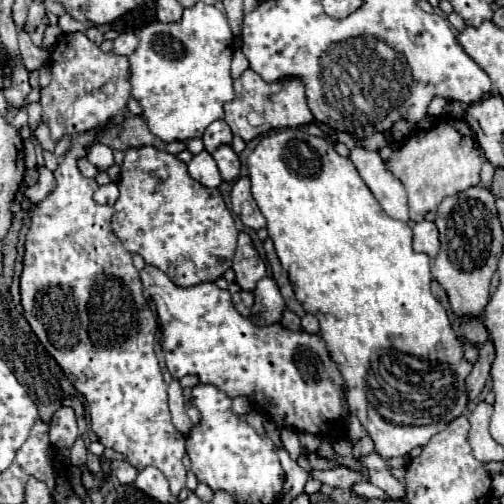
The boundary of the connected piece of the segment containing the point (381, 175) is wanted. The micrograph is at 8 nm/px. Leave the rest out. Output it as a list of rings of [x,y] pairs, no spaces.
[[[355,147],[349,155],[353,165],[357,167],[361,179],[375,195],[381,209],[399,221],[409,221],[409,209],[407,209],[407,195],[401,185],[387,169],[385,161],[379,157],[377,151],[365,151],[361,147]]]

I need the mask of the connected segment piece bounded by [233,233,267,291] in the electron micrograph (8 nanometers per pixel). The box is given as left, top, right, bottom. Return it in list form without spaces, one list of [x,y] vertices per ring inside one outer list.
[[[247,233],[239,235],[239,243],[237,243],[237,253],[233,257],[233,269],[235,269],[235,277],[241,289],[245,291],[253,291],[257,281],[263,279],[267,275],[265,271],[265,263],[261,261],[261,257],[255,253],[251,257],[247,257],[243,253],[243,247],[253,247],[251,237]]]

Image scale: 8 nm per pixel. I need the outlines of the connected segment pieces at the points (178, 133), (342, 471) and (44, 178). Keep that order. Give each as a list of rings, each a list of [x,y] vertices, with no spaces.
[[[197,1],[195,7],[183,11],[179,23],[151,23],[139,31],[139,47],[129,57],[131,61],[131,95],[139,101],[143,117],[153,135],[169,141],[189,141],[201,137],[207,125],[223,119],[223,103],[233,101],[233,79],[229,75],[233,57],[233,33],[229,29],[225,13],[217,7]]]
[[[341,465],[341,467],[331,469],[331,471],[317,471],[317,469],[313,469],[313,471],[309,471],[309,479],[317,479],[323,485],[329,485],[329,487],[349,489],[355,481],[367,481],[367,475],[351,471],[349,467]]]
[[[37,167],[37,171],[39,171],[39,179],[37,179],[37,183],[33,185],[33,187],[27,187],[25,191],[23,191],[23,195],[29,199],[29,211],[33,211],[33,207],[35,207],[35,203],[39,203],[39,201],[43,201],[53,189],[55,189],[55,177],[53,177],[53,173],[47,169],[47,167]]]

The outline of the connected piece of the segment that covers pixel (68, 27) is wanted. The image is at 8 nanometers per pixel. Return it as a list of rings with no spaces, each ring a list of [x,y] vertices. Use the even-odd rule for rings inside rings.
[[[67,13],[59,17],[59,27],[61,27],[65,33],[75,33],[75,31],[85,31],[85,29],[87,29],[85,23],[81,23],[81,21],[69,17]]]

